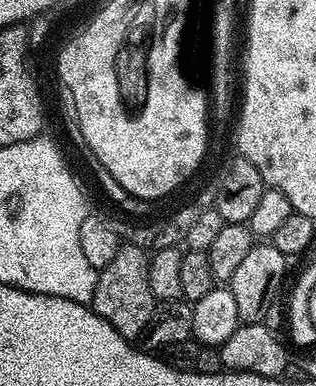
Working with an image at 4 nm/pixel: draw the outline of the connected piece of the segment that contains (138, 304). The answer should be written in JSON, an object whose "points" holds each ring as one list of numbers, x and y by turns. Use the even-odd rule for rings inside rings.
{"points":[[129,244,118,247,115,258,107,262,105,268,97,273,97,285,93,295,92,310,99,318,103,318,119,333,124,340,136,341,144,333,147,322,151,322,155,301,151,282,149,281,148,251]]}

